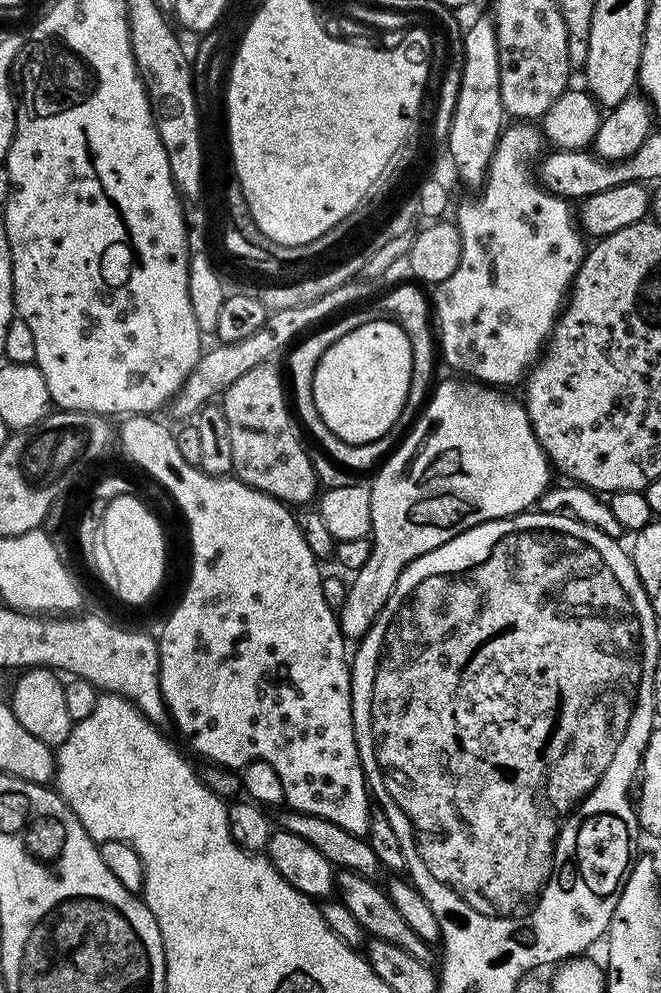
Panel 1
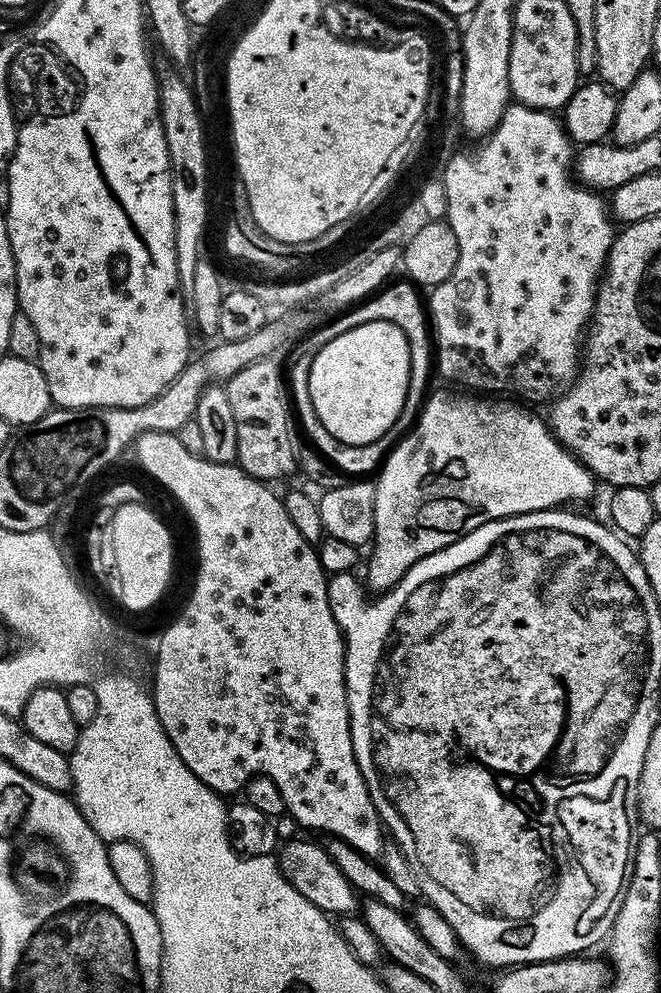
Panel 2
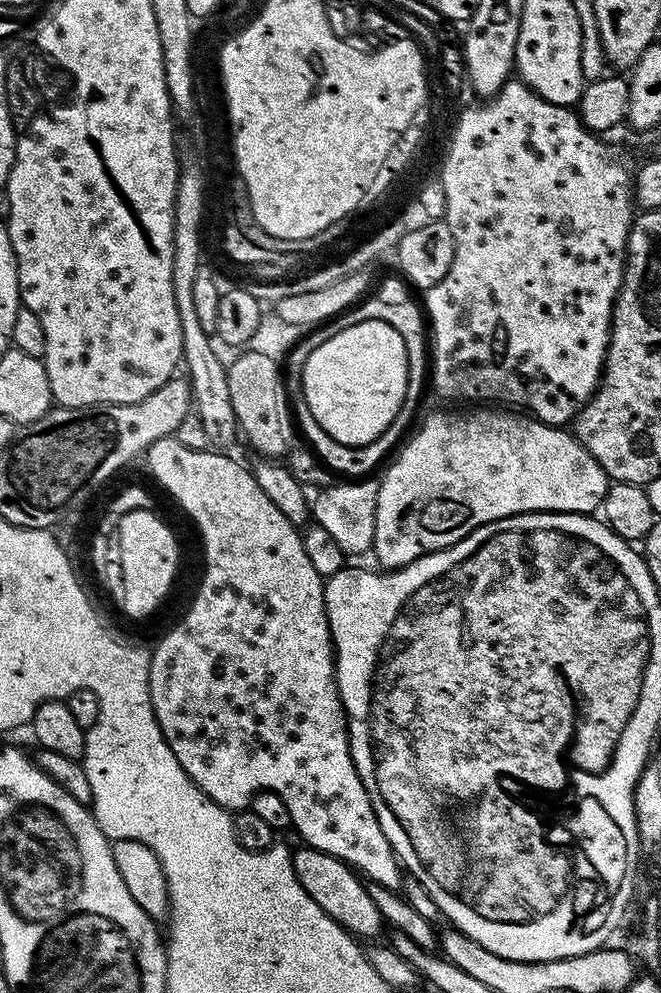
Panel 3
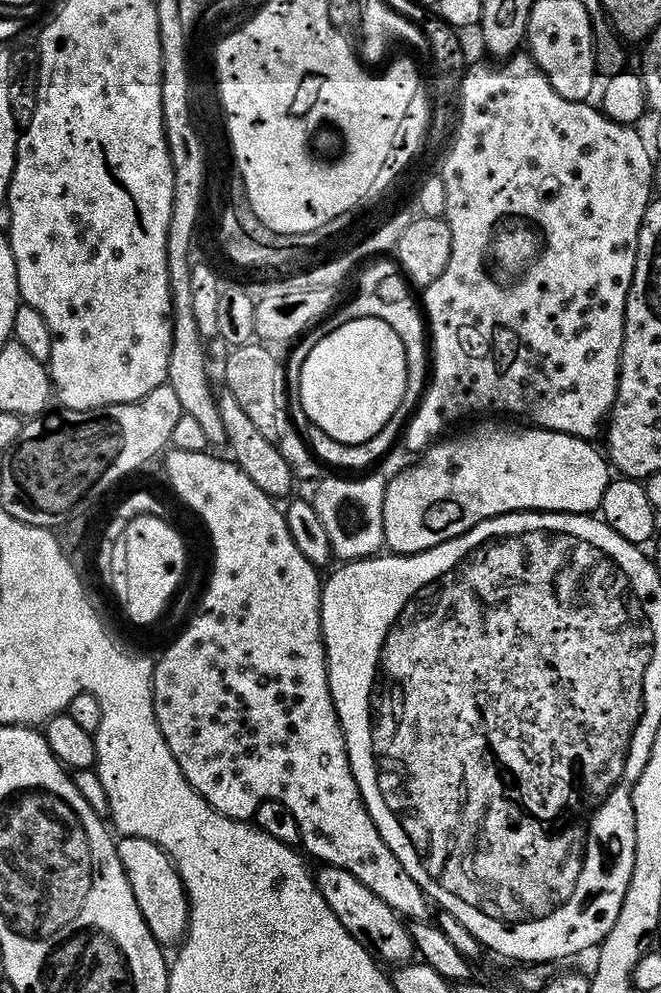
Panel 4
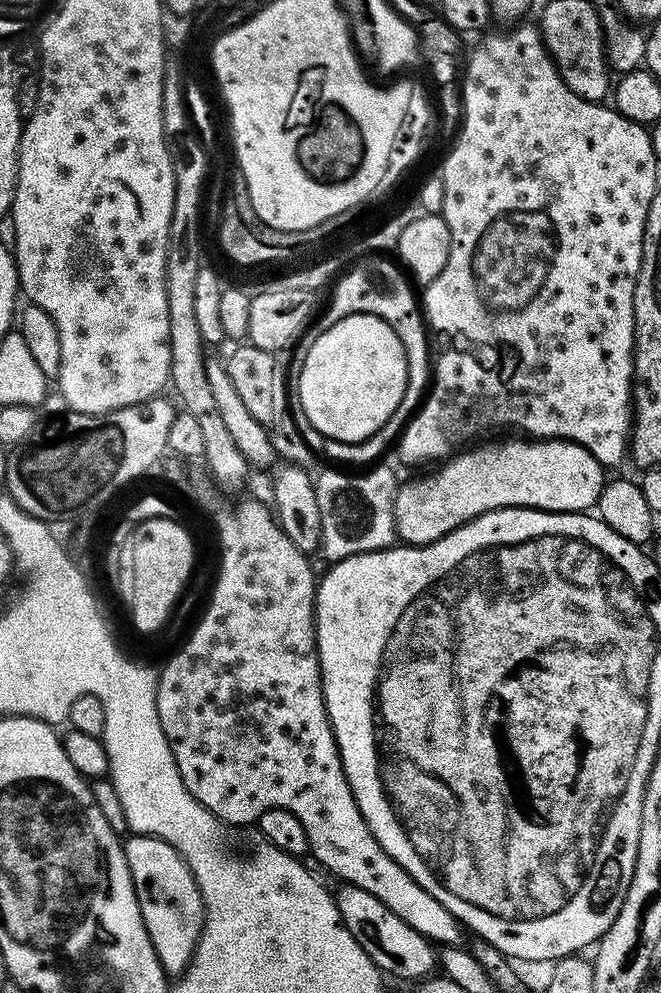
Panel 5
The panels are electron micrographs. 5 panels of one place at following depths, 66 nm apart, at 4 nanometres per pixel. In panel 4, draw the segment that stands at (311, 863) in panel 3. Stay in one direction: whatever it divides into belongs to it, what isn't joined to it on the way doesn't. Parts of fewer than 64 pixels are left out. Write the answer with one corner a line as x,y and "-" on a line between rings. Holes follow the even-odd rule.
321,863
320,869
315,869
314,879
322,898
326,898
326,906
334,910
334,918
346,926
346,930
357,940
363,948
375,954
385,965
395,966
409,963
413,959
414,949
412,939
408,933
405,921
392,909
374,894
350,870
339,868
333,864

